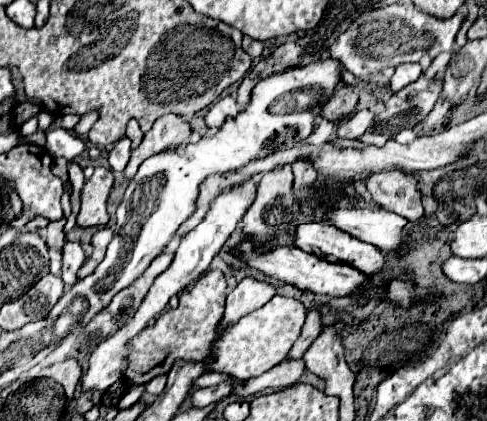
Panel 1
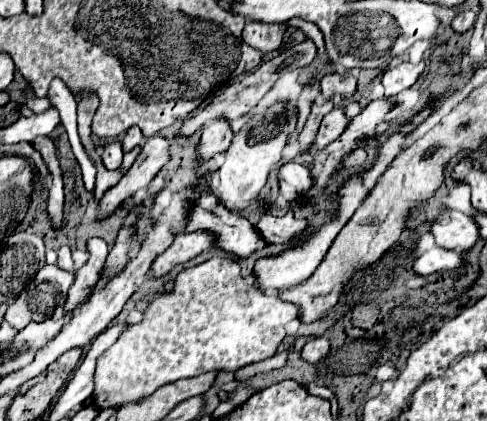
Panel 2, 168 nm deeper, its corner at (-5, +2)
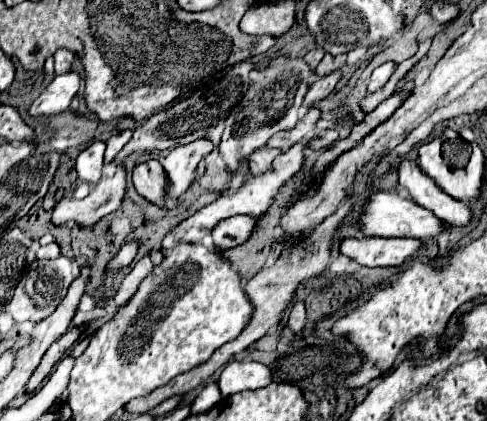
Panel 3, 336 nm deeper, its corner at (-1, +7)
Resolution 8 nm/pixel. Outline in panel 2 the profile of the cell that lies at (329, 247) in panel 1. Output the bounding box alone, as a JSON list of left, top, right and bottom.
[256,210,306,244]

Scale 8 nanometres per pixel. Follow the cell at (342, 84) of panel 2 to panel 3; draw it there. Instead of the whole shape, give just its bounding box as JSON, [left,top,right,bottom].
[316,55,346,77]

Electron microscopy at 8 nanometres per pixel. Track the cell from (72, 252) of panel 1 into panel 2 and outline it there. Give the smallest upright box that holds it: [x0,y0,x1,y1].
[56,246,74,270]

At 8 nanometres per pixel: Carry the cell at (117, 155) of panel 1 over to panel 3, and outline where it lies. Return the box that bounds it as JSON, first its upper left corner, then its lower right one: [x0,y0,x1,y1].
[76,141,106,183]

